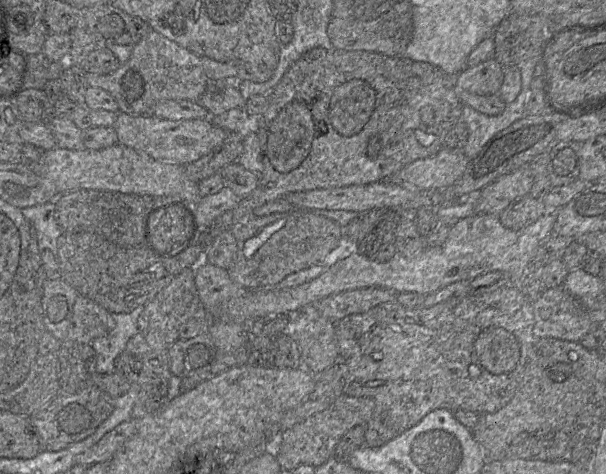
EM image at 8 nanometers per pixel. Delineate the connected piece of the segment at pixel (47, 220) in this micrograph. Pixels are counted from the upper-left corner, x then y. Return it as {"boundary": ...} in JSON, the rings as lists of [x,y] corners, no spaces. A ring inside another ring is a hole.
{"boundary":[[[49,201],[43,204],[30,206],[21,209],[23,215],[31,223],[34,228],[39,250],[50,250],[55,256],[57,255],[57,239],[63,232],[54,219],[54,201]]]}

